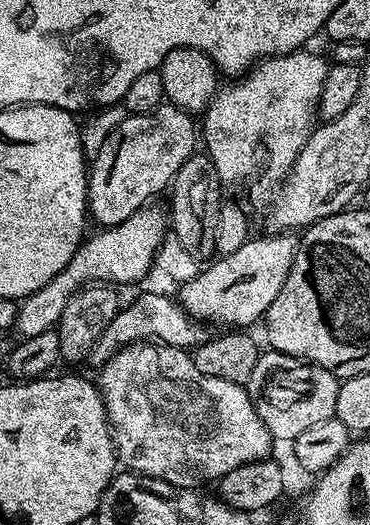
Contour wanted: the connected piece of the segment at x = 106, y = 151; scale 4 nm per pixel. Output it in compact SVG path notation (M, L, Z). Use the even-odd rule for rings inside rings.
M164 102L163 106L153 109L144 115L128 114L125 121L121 121L121 125L117 125L117 129L113 129L113 133L109 133L109 137L105 137L105 145L101 145L99 152L93 157L89 167L89 176L87 178L87 209L92 220L99 222L100 228L116 227L121 225L121 221L129 221L129 217L133 217L133 213L137 213L141 208L148 206L152 202L154 195L159 195L168 190L171 186L172 179L181 169L181 165L185 165L185 161L190 155L196 154L197 151L197 123L193 120L192 112L183 111L180 107L174 107L172 103Z

